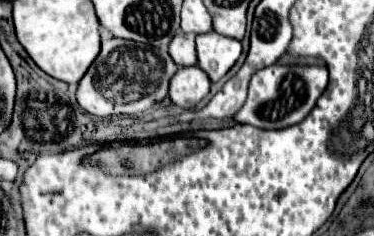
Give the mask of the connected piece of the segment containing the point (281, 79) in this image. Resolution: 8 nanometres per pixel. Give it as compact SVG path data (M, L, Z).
M273 64L253 74L249 82L249 96L243 108L235 114L239 124L251 124L257 128L287 128L299 124L315 106L317 98L327 86L325 66L285 66Z

